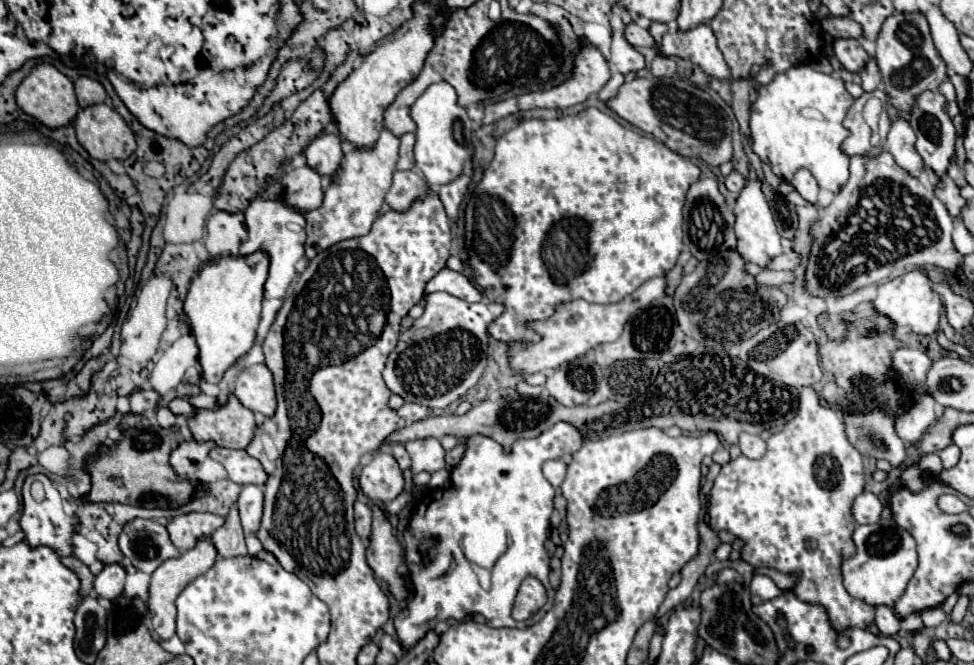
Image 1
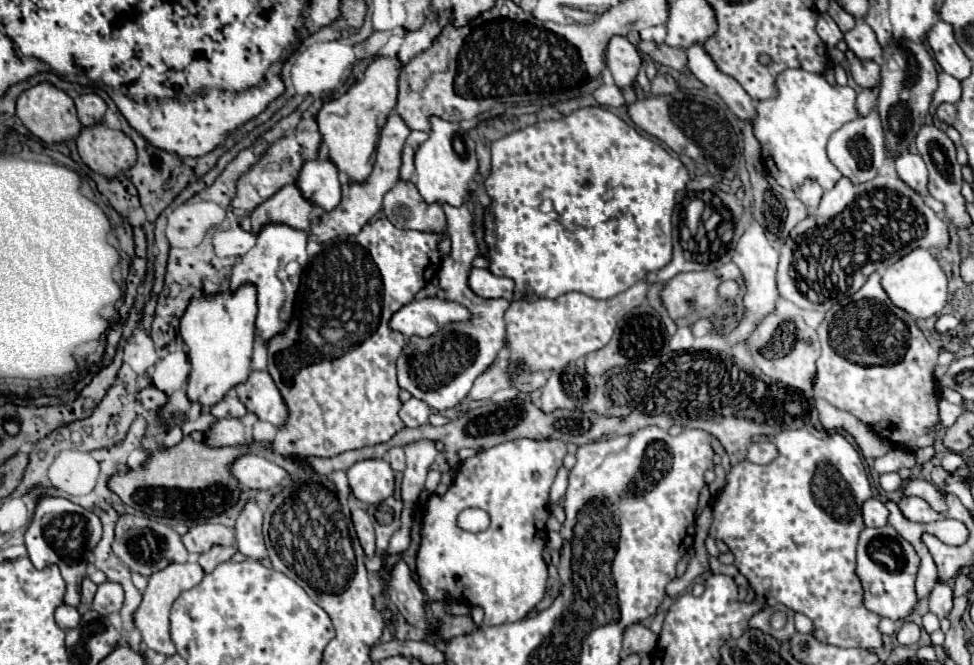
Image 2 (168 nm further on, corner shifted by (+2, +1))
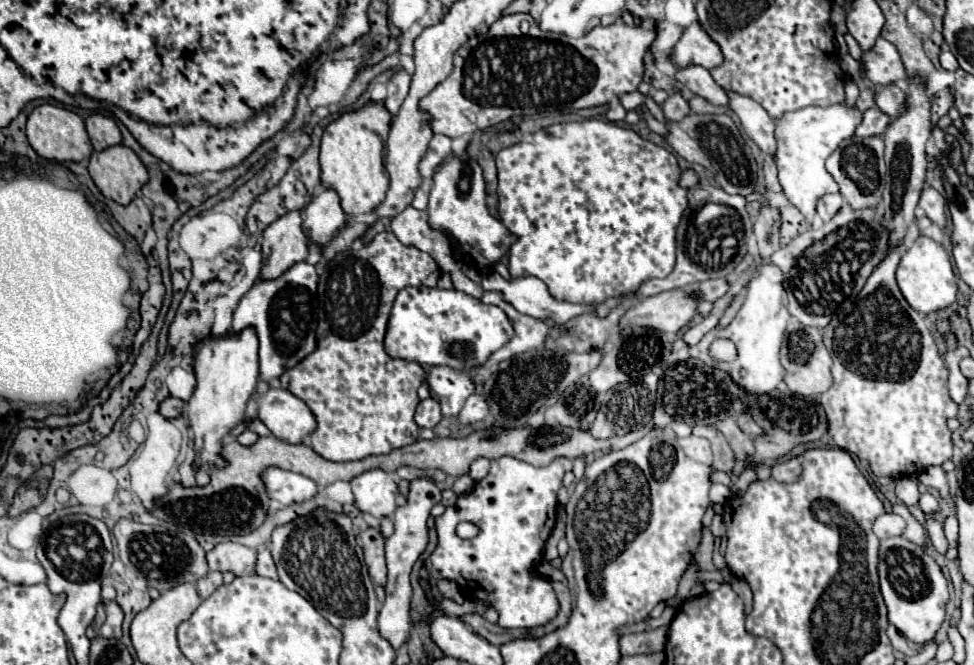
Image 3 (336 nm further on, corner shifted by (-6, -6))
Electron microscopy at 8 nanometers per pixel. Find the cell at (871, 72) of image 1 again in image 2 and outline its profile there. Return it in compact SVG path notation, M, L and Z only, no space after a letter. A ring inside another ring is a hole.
M864 88L858 98L856 98L856 106L858 106L858 114L868 114L874 106L876 106L876 98L878 98L878 88Z

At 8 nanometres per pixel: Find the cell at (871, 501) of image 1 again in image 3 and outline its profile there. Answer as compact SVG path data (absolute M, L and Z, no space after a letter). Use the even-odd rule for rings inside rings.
M884 513L874 523L874 533L880 539L892 537L892 535L902 535L904 529L906 529L906 521L900 515L894 515L894 513Z

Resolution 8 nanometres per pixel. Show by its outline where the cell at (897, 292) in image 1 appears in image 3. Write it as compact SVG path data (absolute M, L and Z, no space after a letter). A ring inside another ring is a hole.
M920 235L914 245L902 255L902 261L896 271L896 279L902 295L910 303L912 309L920 313L930 313L948 307L956 299L956 275L952 271L952 263L948 253L934 239Z

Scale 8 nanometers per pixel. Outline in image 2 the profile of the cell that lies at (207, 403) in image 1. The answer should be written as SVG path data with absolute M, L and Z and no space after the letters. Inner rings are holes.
M234 388L228 391L228 394L210 408L210 414L216 418L234 418L234 416L244 416L248 410L240 402L237 392Z

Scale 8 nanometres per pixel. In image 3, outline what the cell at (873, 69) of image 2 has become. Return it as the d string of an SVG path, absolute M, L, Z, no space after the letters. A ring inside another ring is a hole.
M890 85L890 89L878 89L876 105L882 113L890 117L900 117L906 109L906 93L900 91L896 85Z

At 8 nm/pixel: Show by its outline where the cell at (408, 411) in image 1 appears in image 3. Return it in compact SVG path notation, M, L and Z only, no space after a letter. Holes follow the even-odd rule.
M424 399L420 401L418 409L416 409L416 423L420 427L426 427L426 429L432 429L434 425L438 425L438 421L442 419L442 413L440 413L440 405L436 399Z

